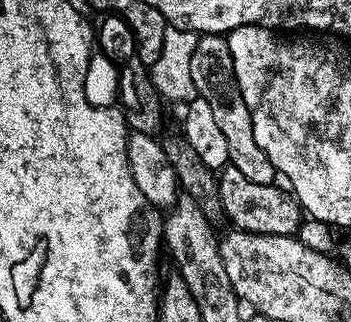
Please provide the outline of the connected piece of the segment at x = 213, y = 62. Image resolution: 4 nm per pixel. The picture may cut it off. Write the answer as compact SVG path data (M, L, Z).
M201 34L198 45L191 55L191 79L195 82L195 90L203 102L211 105L215 119L219 122L219 130L223 130L223 138L227 138L229 164L243 174L243 178L251 178L251 182L271 184L278 179L279 173L273 167L271 158L259 150L259 142L255 142L255 130L251 126L251 114L247 110L247 102L243 102L243 94L237 85L235 70L231 62L231 50L228 39L221 34Z

